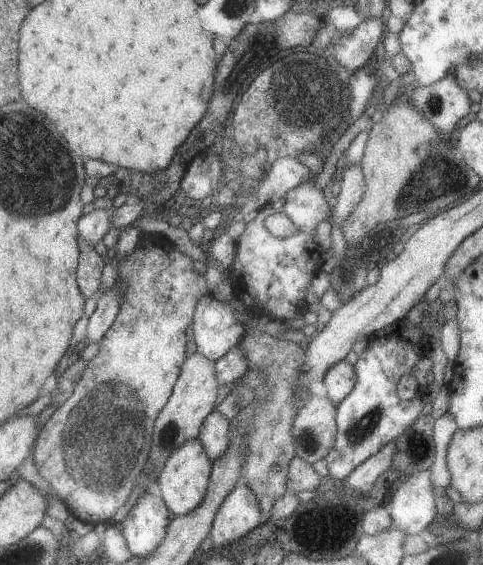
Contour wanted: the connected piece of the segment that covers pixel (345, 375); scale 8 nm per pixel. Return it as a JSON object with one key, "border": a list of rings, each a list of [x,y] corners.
{"border":[[[348,358],[342,359],[326,373],[323,381],[326,384],[328,399],[337,406],[342,399],[350,395],[356,385],[353,363]]]}

